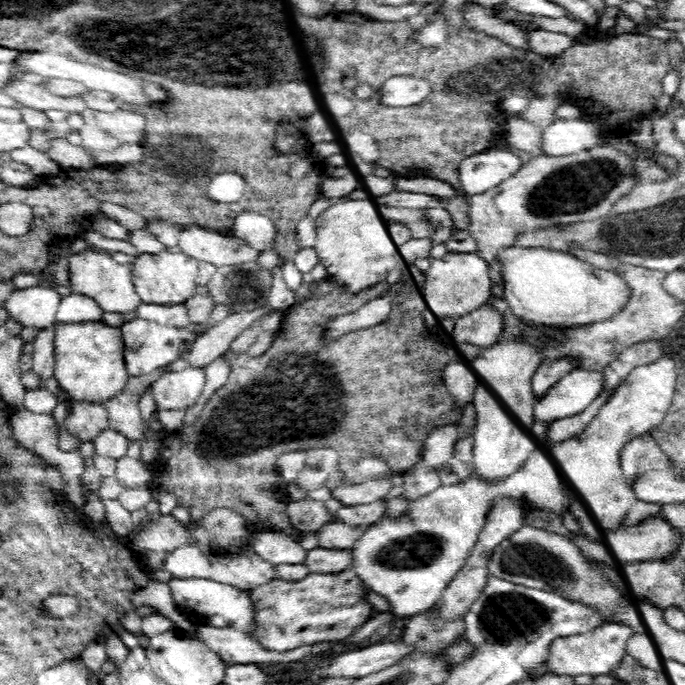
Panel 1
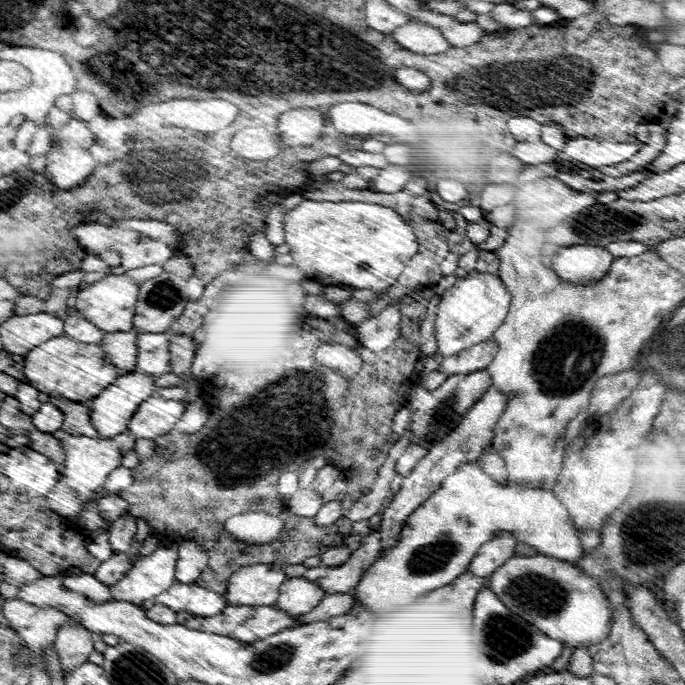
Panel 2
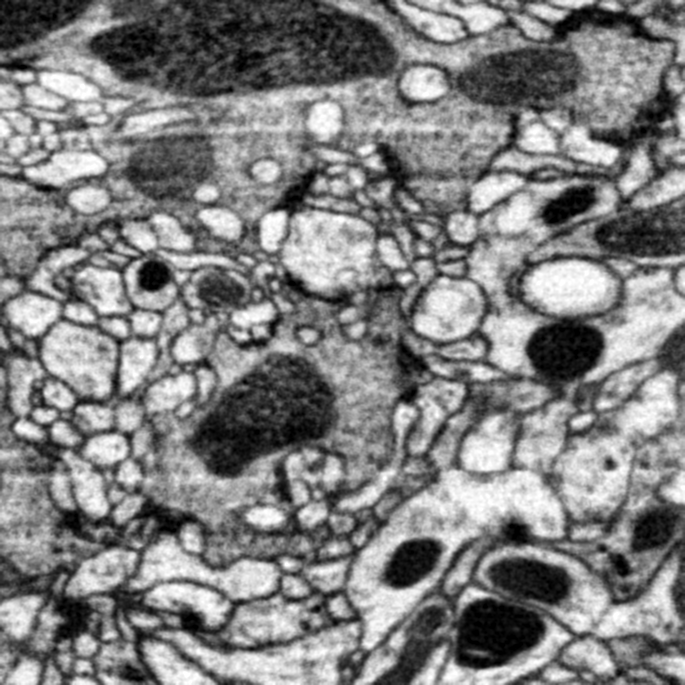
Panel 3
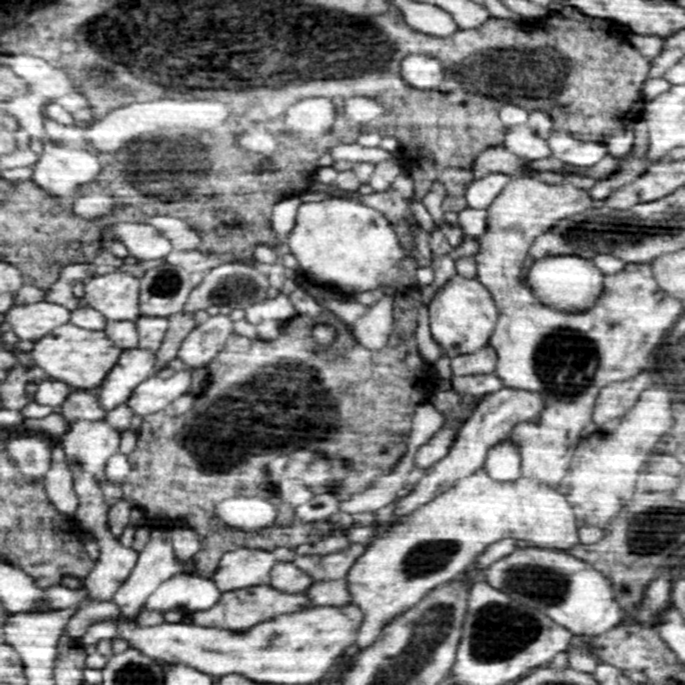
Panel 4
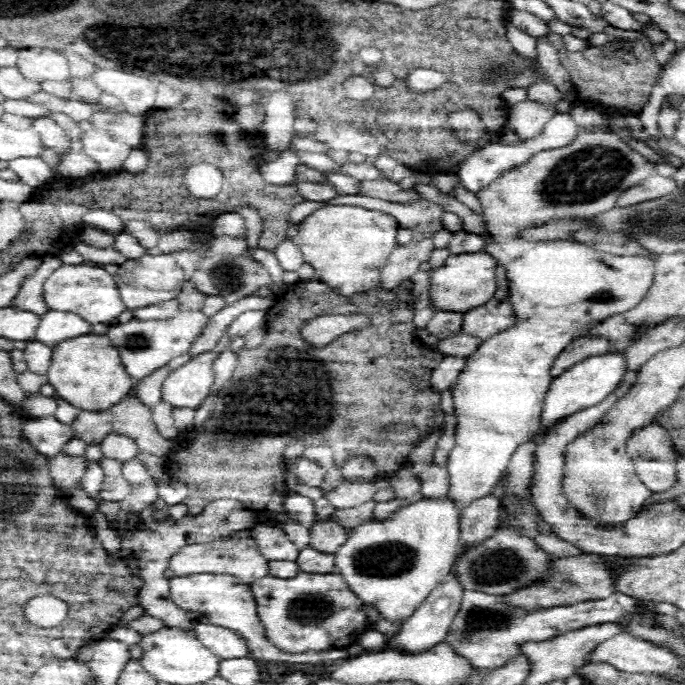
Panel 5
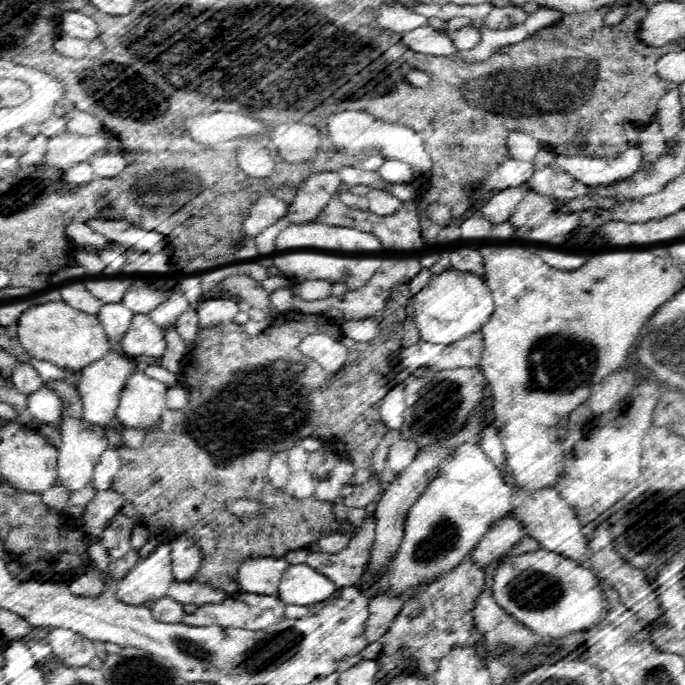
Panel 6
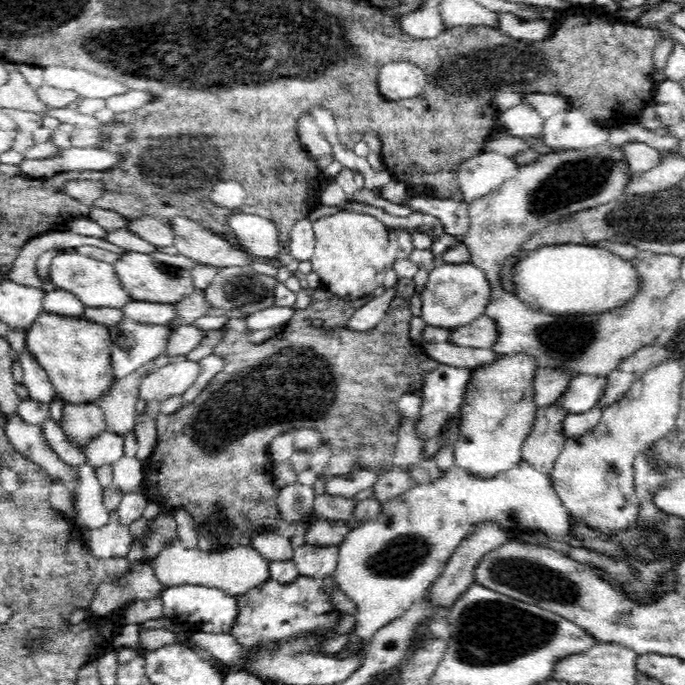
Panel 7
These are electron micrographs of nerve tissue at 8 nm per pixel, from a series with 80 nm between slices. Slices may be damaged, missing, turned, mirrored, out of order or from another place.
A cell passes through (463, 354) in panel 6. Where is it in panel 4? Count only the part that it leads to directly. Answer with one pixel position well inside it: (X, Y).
(486, 360)

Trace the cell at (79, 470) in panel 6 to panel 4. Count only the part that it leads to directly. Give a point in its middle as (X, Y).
(94, 442)

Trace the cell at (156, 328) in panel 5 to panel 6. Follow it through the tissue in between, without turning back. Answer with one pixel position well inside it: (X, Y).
(101, 387)

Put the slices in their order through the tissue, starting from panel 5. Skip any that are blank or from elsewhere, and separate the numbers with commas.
5, 1, 7, 3, 4, 2, 6

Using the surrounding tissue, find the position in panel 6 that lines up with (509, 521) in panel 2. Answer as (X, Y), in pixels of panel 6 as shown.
(509, 512)

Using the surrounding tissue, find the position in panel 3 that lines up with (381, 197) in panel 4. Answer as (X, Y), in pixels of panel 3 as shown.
(369, 208)

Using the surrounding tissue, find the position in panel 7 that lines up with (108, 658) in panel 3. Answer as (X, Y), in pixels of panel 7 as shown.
(127, 680)

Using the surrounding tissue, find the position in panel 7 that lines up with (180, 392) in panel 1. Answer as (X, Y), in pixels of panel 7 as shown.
(180, 380)

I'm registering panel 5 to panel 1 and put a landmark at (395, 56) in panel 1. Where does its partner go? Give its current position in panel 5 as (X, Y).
(414, 44)

